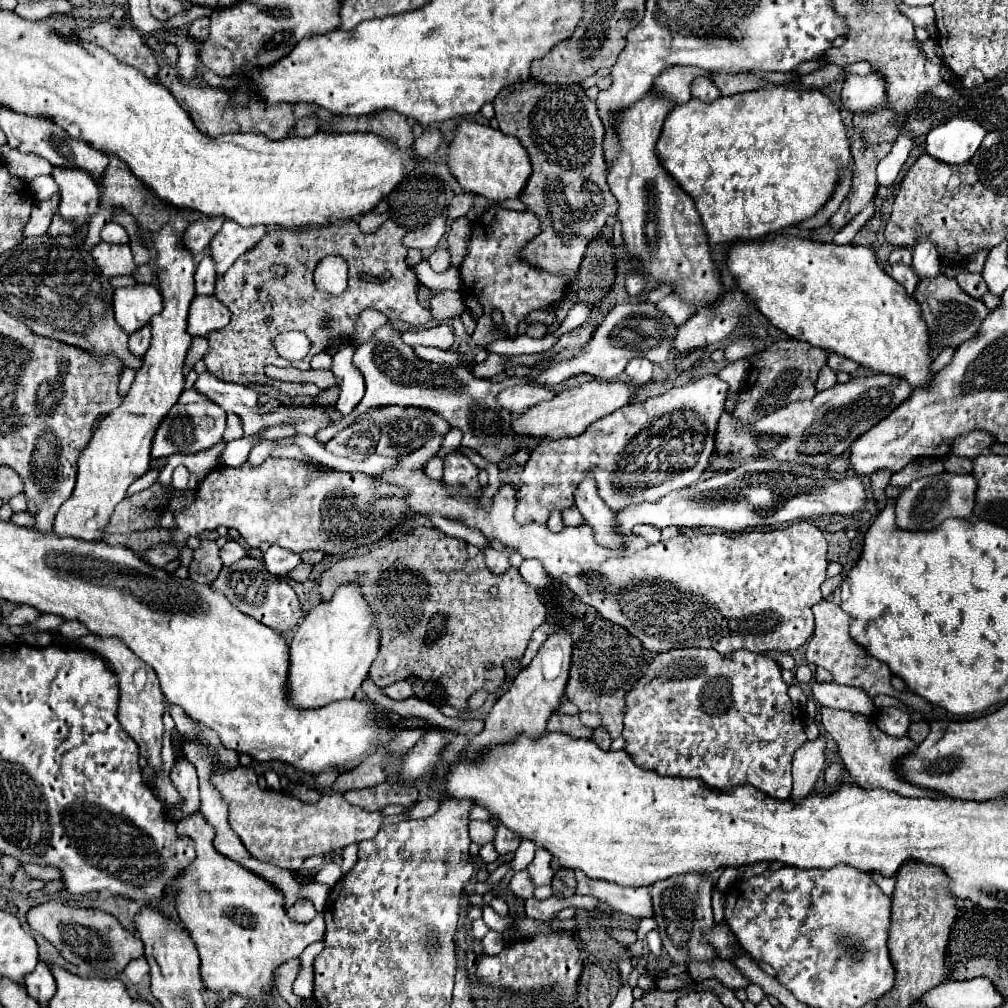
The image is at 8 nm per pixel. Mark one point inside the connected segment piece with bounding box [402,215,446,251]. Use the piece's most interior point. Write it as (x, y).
(427, 237)

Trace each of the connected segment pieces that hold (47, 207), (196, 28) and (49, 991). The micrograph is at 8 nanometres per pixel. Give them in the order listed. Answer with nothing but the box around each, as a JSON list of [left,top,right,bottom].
[[24,193,60,237],[188,17,210,41],[24,961,56,1005]]

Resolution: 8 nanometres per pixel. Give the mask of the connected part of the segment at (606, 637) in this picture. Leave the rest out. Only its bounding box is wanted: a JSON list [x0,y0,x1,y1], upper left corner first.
[564,619,644,739]

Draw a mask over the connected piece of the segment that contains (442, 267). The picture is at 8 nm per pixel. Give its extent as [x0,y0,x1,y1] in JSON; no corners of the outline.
[428,249,450,273]

